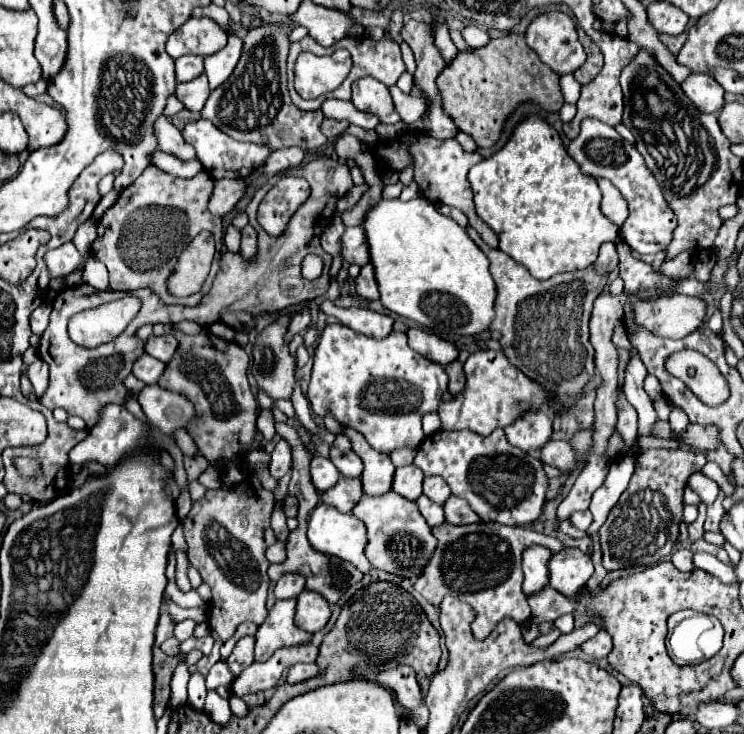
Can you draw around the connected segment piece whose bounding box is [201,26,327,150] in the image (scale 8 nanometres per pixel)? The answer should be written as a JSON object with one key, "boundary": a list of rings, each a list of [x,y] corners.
{"boundary":[[[259,26],[247,32],[245,40],[243,40],[243,54],[241,60],[237,64],[237,68],[233,70],[233,76],[229,76],[229,80],[225,80],[225,84],[217,86],[205,108],[201,110],[201,118],[211,120],[221,132],[229,134],[235,140],[243,140],[243,142],[255,142],[255,144],[263,144],[271,150],[279,150],[279,148],[305,148],[305,150],[313,150],[319,148],[323,144],[327,144],[327,138],[321,134],[319,124],[323,120],[323,112],[315,110],[315,112],[305,112],[299,110],[287,92],[287,72],[285,72],[285,60],[287,60],[287,52],[289,52],[289,36],[287,36],[287,28],[277,28],[277,26]]]}

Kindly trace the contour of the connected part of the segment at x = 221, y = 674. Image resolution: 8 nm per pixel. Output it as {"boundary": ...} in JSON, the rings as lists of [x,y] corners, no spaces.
{"boundary":[[[219,660],[211,670],[209,670],[209,674],[207,674],[207,688],[209,690],[215,690],[217,686],[231,686],[231,682],[233,682],[233,674],[229,672],[229,666],[223,662],[223,660]]]}

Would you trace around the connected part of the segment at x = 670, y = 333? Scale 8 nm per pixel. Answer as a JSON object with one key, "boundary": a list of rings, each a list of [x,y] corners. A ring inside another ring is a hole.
{"boundary":[[[665,296],[659,300],[637,300],[631,304],[637,326],[661,338],[685,338],[703,322],[707,304],[691,296]]]}

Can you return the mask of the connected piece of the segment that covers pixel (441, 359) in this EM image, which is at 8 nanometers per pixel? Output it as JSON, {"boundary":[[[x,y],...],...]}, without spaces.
{"boundary":[[[409,328],[407,336],[409,336],[409,346],[413,350],[417,350],[419,354],[423,354],[425,358],[429,358],[437,364],[445,366],[445,364],[457,360],[457,356],[459,356],[459,350],[455,348],[455,344],[439,338],[437,334],[425,332],[421,328]]]}

